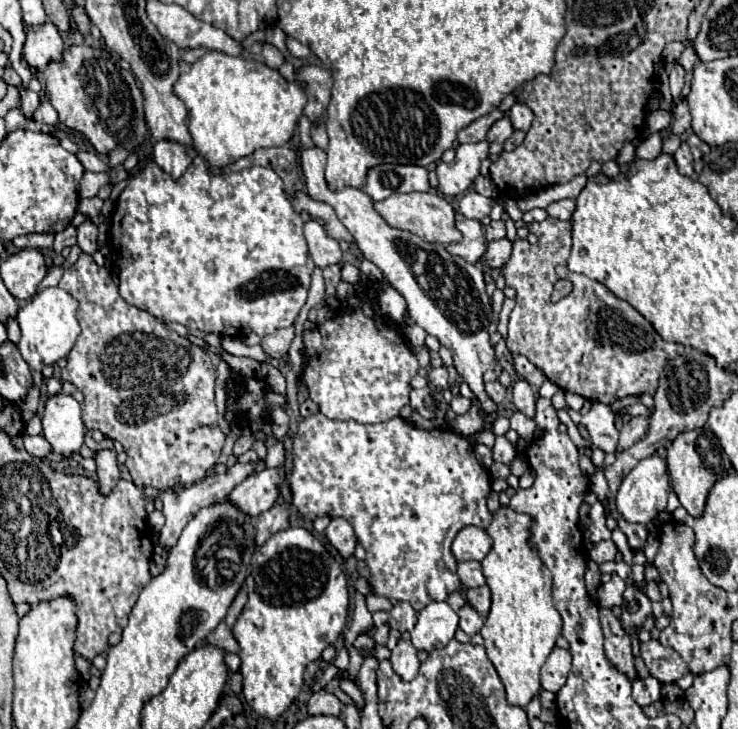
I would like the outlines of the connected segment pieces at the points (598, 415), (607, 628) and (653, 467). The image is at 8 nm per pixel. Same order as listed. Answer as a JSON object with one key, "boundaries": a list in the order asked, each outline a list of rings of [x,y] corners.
{"boundaries":[[[[594,403],[586,415],[581,415],[569,407],[566,411],[576,425],[590,431],[590,439],[594,447],[602,449],[604,453],[616,453],[616,447],[618,447],[618,431],[614,427],[616,413],[612,411],[610,405]]],[[[600,609],[600,623],[604,629],[604,653],[608,661],[624,673],[630,681],[636,679],[636,669],[634,669],[634,655],[630,647],[630,637],[620,629],[620,621],[612,615],[610,609]]],[[[652,455],[646,457],[644,461],[640,461],[622,481],[622,485],[616,491],[616,511],[618,515],[628,521],[628,523],[650,523],[654,519],[654,515],[662,513],[666,509],[666,501],[668,501],[668,493],[670,493],[670,481],[668,481],[668,469],[666,469],[666,461],[660,455]]]]}

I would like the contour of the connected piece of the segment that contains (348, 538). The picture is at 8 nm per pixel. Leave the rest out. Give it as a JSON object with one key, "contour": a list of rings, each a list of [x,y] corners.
{"contour":[[[332,517],[330,525],[326,527],[326,537],[344,559],[348,559],[354,553],[356,535],[352,531],[352,525],[344,517]]]}

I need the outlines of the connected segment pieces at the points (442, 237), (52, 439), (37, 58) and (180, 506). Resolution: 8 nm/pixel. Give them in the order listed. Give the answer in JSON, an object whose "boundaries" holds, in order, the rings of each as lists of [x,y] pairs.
{"boundaries":[[[[428,191],[428,193],[394,193],[392,197],[374,203],[376,211],[388,221],[388,225],[396,227],[396,229],[406,229],[414,235],[418,235],[424,241],[430,243],[456,243],[462,239],[462,233],[456,229],[454,225],[454,205],[444,199],[438,191]]],[[[50,395],[42,415],[42,435],[54,453],[70,455],[84,443],[84,421],[80,403],[68,395]]],[[[46,21],[36,27],[26,29],[26,43],[22,55],[30,67],[40,71],[48,61],[60,61],[64,51],[62,37],[54,23]]],[[[258,459],[248,461],[248,463],[234,463],[224,475],[214,473],[214,475],[208,475],[208,477],[204,477],[202,481],[198,481],[198,483],[194,483],[194,485],[190,485],[190,487],[180,489],[180,491],[172,491],[172,489],[164,491],[164,493],[162,493],[162,501],[164,501],[164,509],[162,509],[162,511],[164,511],[164,515],[166,515],[166,523],[164,523],[164,527],[160,529],[160,533],[158,533],[160,545],[162,545],[164,549],[174,547],[176,541],[178,541],[178,537],[180,537],[180,533],[182,533],[182,529],[184,529],[184,525],[196,515],[196,511],[198,511],[200,507],[208,507],[210,503],[222,501],[236,485],[240,485],[240,483],[256,469],[256,463],[258,463]]]]}

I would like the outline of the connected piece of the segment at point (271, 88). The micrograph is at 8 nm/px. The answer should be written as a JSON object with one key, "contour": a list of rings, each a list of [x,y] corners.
{"contour":[[[210,51],[190,65],[190,69],[180,75],[174,89],[186,103],[194,149],[218,169],[232,165],[236,159],[260,147],[286,145],[308,103],[308,93],[302,83],[286,81],[278,69],[266,63],[232,57],[220,51]]]}

